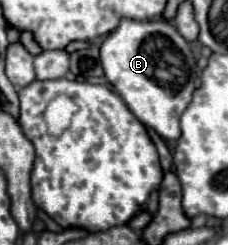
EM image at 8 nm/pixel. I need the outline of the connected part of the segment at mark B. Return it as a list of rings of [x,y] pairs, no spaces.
[[[121,19],[115,31],[101,43],[101,65],[107,81],[123,97],[131,113],[165,139],[177,139],[179,117],[187,109],[195,89],[195,59],[189,43],[167,19]]]

